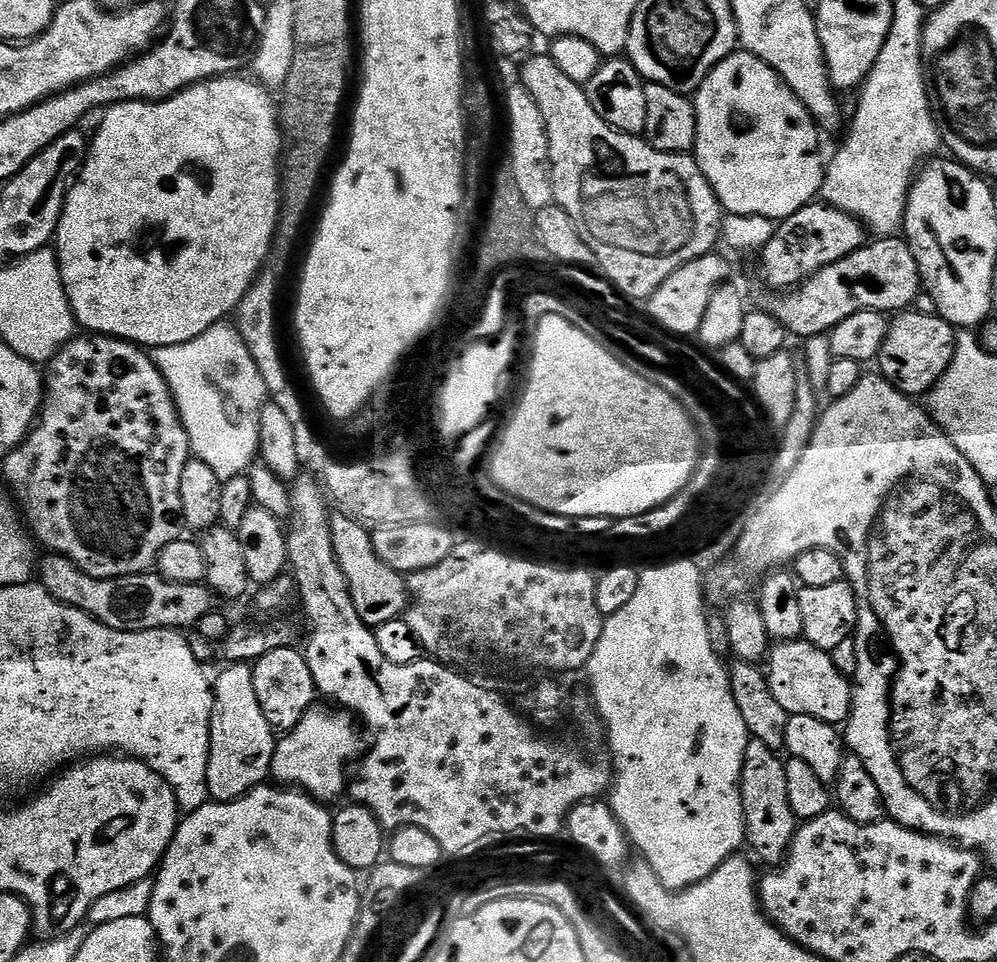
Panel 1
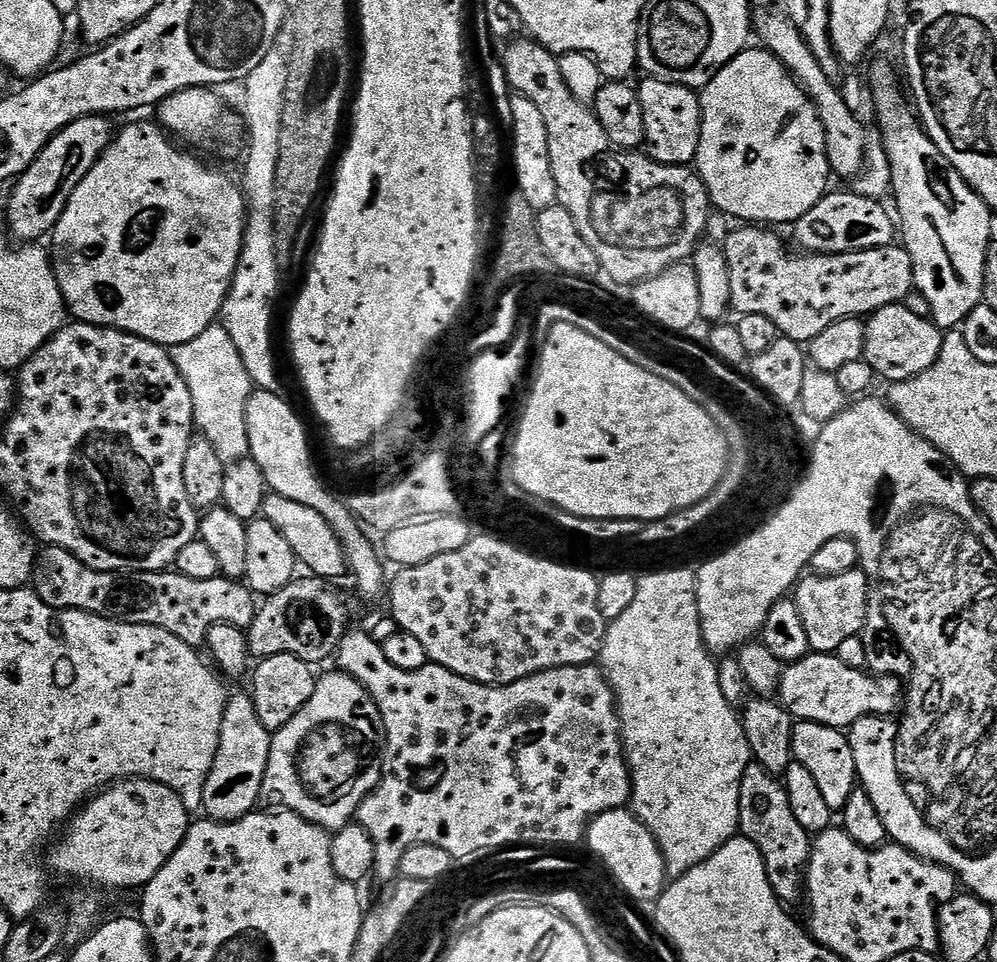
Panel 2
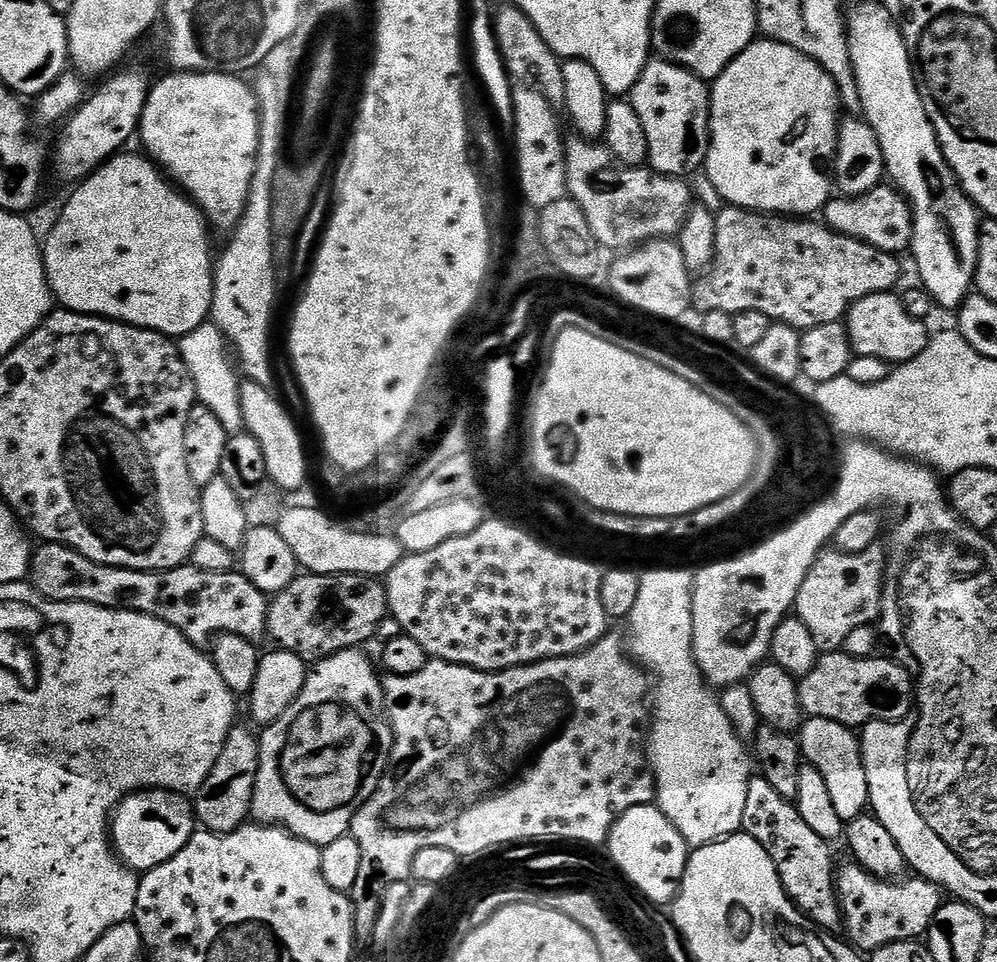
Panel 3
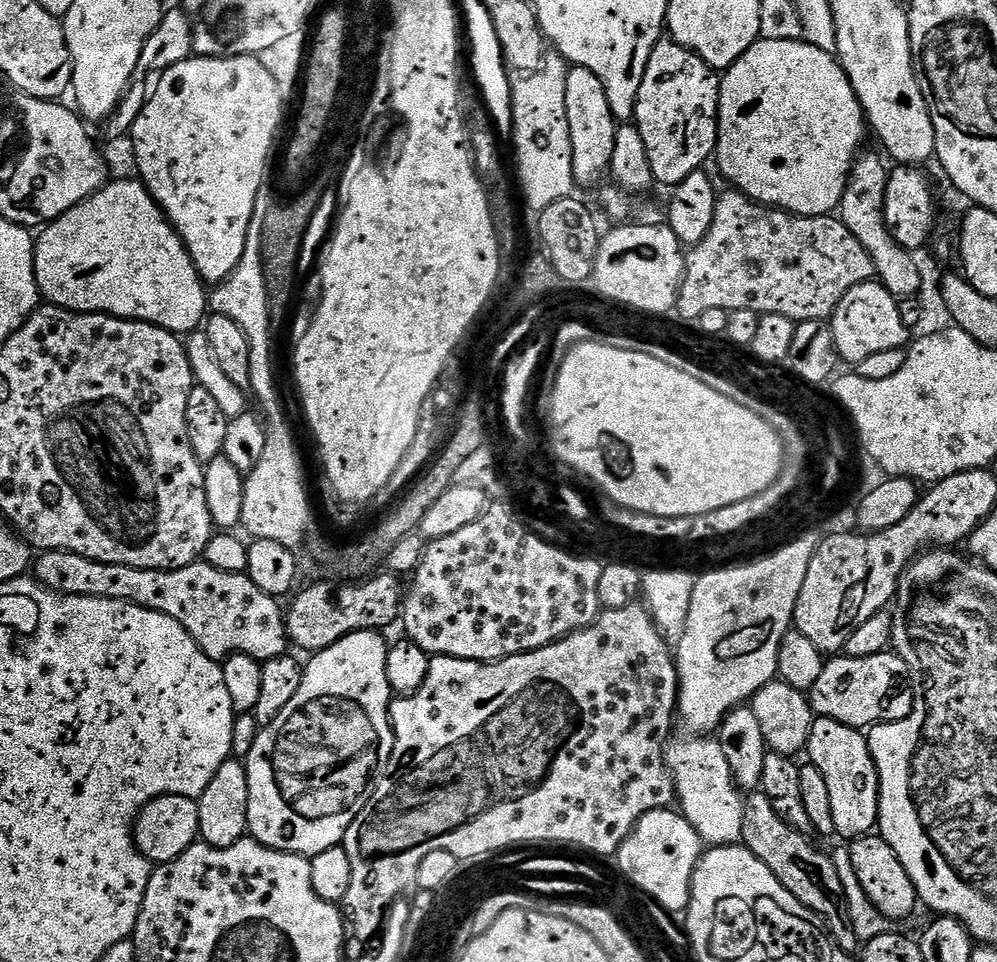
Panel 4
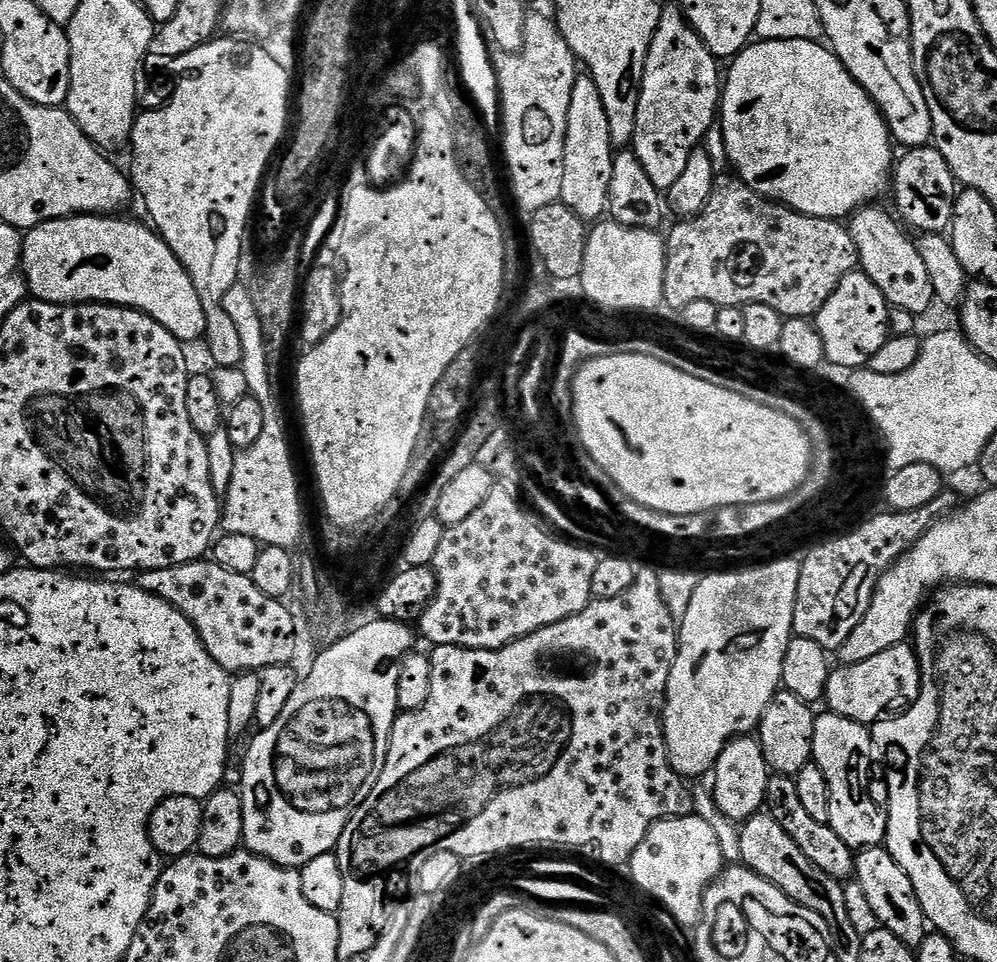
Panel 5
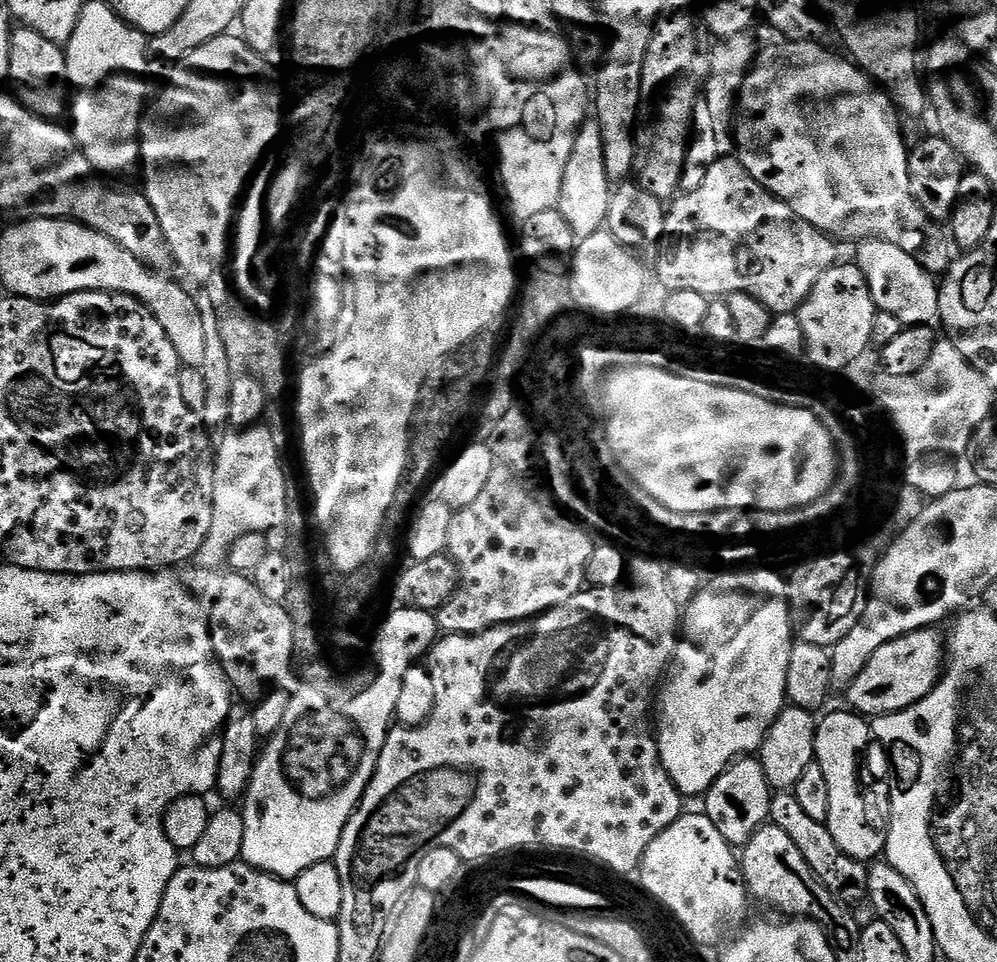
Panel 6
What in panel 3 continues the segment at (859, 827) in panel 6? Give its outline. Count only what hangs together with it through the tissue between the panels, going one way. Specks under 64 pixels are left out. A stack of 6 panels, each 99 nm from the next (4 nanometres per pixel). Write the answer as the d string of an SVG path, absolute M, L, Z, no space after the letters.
M814 716L803 721L798 739L803 759L816 768L826 781L826 787L830 789L830 799L838 810L838 818L847 822L865 815L869 807L868 783L857 733L849 725Z

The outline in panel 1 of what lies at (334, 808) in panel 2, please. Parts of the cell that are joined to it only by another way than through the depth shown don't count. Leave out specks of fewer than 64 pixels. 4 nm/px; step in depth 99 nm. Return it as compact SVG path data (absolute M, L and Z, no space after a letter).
M313 706L294 730L277 739L270 776L281 785L307 792L314 800L329 802L345 795L350 780L348 764L355 765L365 755L366 740L364 744L365 733L356 729L358 720L353 713L320 707Z

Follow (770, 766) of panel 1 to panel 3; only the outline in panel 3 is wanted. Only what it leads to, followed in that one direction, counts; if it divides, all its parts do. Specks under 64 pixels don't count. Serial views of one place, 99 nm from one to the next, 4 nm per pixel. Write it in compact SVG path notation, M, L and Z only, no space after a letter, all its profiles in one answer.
M759 774L753 775L751 782L748 783L746 810L742 810L742 822L744 823L743 831L748 832L750 838L758 838L758 842L762 842L762 846L766 849L766 854L770 854L774 862L774 870L778 870L778 878L796 907L812 921L817 929L833 934L839 933L844 927L844 916L840 912L840 902L836 895L837 869L834 864L832 868L832 852L828 849L831 848L829 841L818 838L818 834L814 834L814 830L806 826L802 814L798 814L795 803L782 798L782 794L774 791L774 786L770 786L770 782L766 782L766 778Z

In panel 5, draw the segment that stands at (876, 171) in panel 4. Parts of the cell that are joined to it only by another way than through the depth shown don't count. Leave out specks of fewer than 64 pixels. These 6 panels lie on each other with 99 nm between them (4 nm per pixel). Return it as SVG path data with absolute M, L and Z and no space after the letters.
M880 206L857 208L850 217L850 231L858 250L859 271L868 275L870 282L882 290L891 307L910 310L910 314L923 317L936 300L930 270L926 270L917 241L907 236L909 233L902 227L901 221L891 211L888 213L886 209L876 207Z

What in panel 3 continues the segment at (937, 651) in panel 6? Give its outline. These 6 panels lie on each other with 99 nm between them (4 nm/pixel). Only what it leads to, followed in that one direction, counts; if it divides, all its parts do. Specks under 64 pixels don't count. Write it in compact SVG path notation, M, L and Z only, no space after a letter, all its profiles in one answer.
M841 650L821 655L810 674L799 677L798 698L805 717L821 716L839 724L863 726L871 720L906 720L914 708L914 676L907 668L887 658L861 658Z

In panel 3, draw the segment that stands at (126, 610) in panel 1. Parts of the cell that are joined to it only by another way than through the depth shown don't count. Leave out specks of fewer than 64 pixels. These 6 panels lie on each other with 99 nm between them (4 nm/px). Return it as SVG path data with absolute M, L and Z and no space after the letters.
M44 542L41 543L32 553L32 561L28 567L27 579L30 581L32 587L35 588L36 593L40 596L46 597L48 600L57 600L58 602L86 602L87 604L102 606L103 608L125 608L131 612L150 614L154 618L158 618L162 622L166 622L170 626L177 628L195 648L201 650L207 649L210 642L215 641L216 637L222 635L224 632L226 634L238 634L238 638L246 638L250 643L255 645L259 645L261 643L260 639L265 639L265 637L268 636L269 597L262 590L258 590L258 586L254 586L254 582L250 582L250 578L246 578L243 572L239 570L223 572L222 574L210 574L210 570L198 570L191 566L171 568L165 572L143 572L142 570L130 570L129 568L115 568L114 566L106 566L105 564L94 562L90 558L86 558L80 552L68 548L65 544L50 544Z

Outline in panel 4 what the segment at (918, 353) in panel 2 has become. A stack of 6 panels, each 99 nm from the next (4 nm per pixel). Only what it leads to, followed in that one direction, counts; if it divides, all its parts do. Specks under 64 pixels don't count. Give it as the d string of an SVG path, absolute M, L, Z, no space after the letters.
M875 279L854 286L854 290L846 290L846 298L838 302L831 314L830 327L837 357L849 366L861 364L870 354L878 354L881 350L904 348L910 340L910 329L902 322L900 300Z

